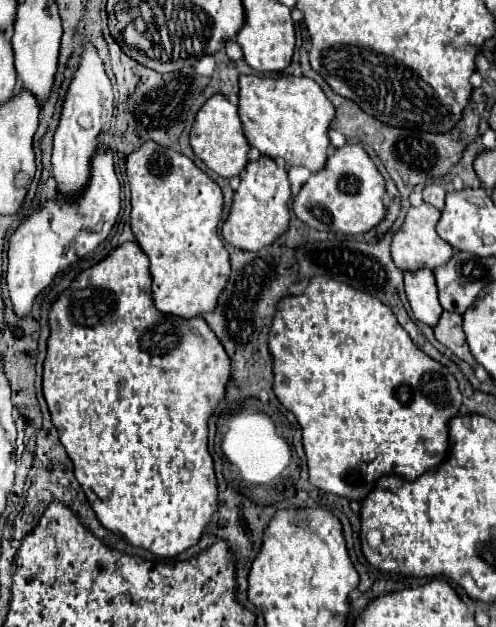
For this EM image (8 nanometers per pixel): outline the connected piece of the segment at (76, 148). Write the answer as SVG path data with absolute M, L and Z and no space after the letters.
M84 43L80 63L66 91L58 129L54 133L52 165L54 165L54 177L60 195L74 197L86 187L90 177L90 159L98 151L104 139L104 127L110 127L112 113L114 113L114 93L112 93L110 79L104 71L102 59L98 57L94 45Z

